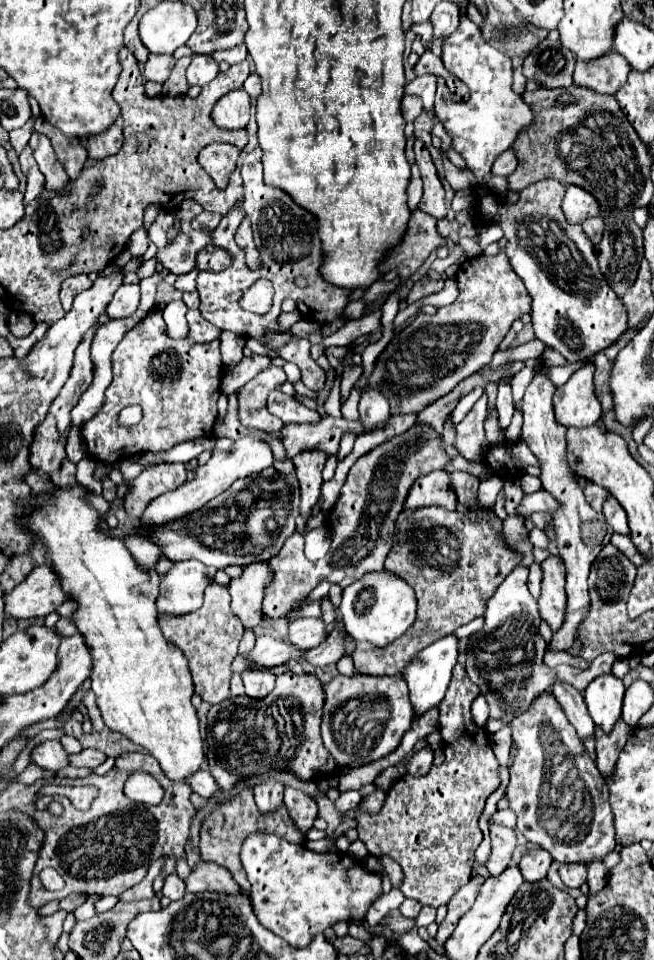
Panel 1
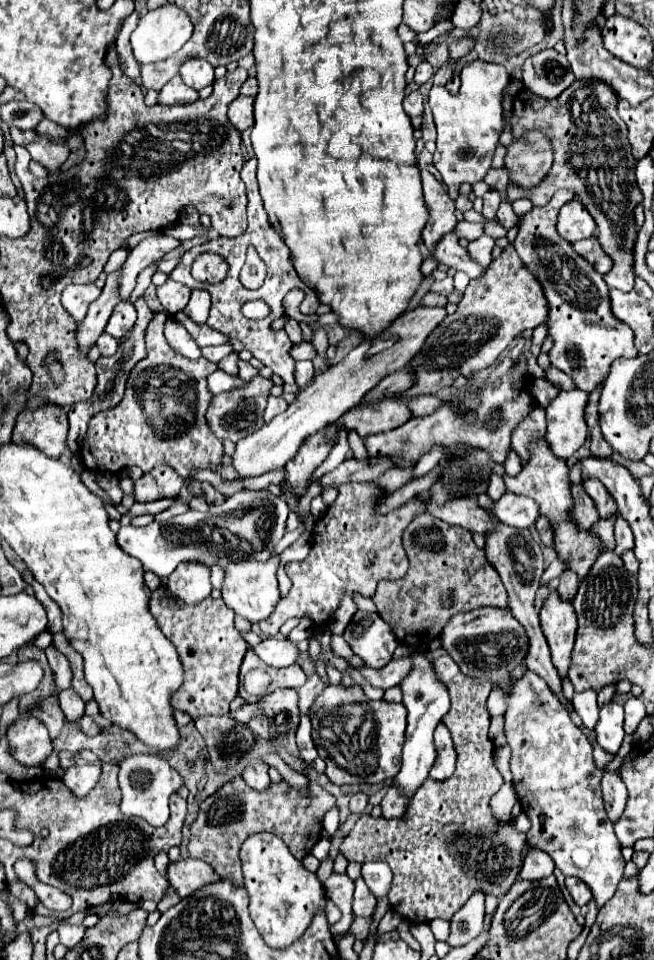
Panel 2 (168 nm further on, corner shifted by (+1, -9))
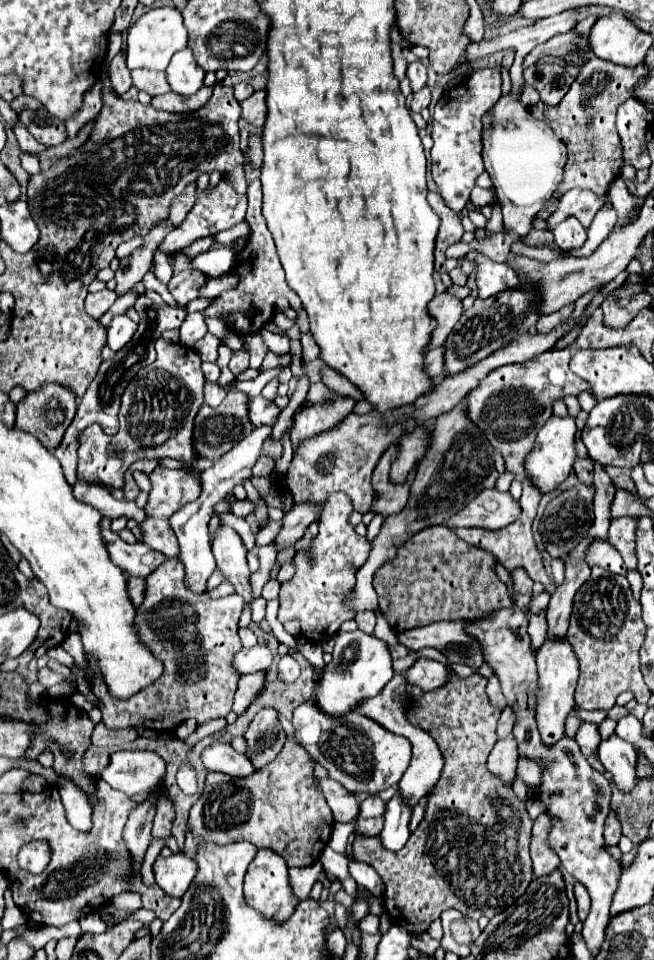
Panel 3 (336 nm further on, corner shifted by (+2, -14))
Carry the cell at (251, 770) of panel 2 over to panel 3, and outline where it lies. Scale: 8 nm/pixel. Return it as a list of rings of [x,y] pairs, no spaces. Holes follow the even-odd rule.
[[[215,742],[213,746],[203,750],[203,766],[213,772],[223,772],[229,776],[245,778],[253,774],[257,768],[251,764],[251,760],[231,748],[231,744]]]

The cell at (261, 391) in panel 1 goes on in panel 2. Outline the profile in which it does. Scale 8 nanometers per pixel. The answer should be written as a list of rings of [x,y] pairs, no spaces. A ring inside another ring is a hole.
[[[254,377],[252,381],[246,383],[246,387],[238,389],[238,391],[230,391],[230,393],[222,393],[216,395],[210,401],[210,409],[206,413],[210,431],[218,437],[218,439],[230,439],[234,443],[238,443],[242,437],[258,431],[264,425],[262,419],[262,409],[266,407],[266,397],[270,395],[270,387],[272,381],[264,379],[264,377]]]

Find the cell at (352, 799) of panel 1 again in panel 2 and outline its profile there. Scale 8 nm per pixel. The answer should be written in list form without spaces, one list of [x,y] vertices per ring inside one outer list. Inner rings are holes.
[[[356,793],[356,795],[352,795],[352,799],[350,799],[350,809],[352,809],[352,813],[362,815],[362,813],[366,811],[366,807],[368,807],[368,795],[366,795],[366,793]]]

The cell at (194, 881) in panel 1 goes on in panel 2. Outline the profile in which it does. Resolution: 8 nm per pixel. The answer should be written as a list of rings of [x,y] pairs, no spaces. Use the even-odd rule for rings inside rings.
[[[192,857],[178,859],[178,861],[170,863],[166,877],[170,881],[170,887],[180,897],[188,897],[190,893],[200,889],[202,885],[214,883],[218,879],[218,875],[214,873],[214,869],[208,863],[192,859]]]

